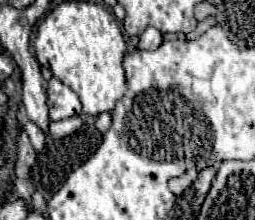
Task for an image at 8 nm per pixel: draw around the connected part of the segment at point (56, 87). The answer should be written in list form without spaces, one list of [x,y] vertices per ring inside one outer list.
[[[57,78],[49,80],[47,96],[49,96],[47,104],[49,104],[51,120],[65,120],[65,118],[81,114],[81,102],[79,102],[77,94],[73,90],[69,90],[69,86],[59,82]]]

